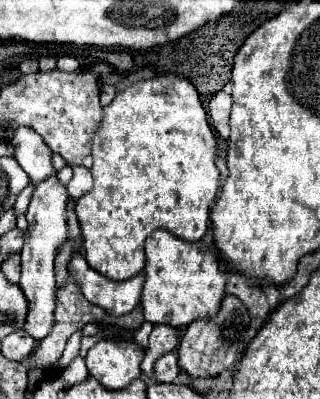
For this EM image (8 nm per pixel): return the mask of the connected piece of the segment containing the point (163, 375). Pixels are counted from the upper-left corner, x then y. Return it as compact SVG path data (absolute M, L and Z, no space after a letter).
M165 354L165 358L159 358L153 364L153 382L173 382L179 376L177 368L177 354Z

